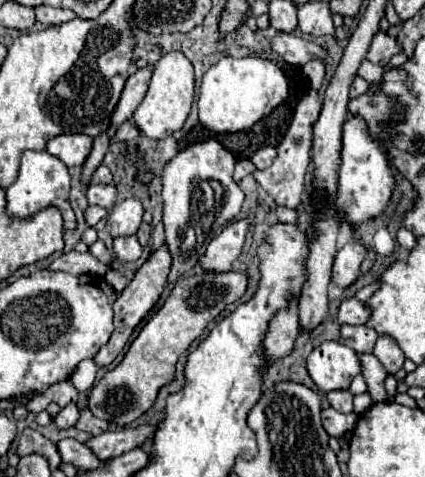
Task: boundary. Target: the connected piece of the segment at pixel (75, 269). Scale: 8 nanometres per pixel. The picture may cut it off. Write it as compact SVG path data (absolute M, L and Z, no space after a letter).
M63 253L59 259L55 259L49 265L51 271L65 271L71 275L83 275L83 273L91 273L91 275L99 275L103 277L109 271L109 265L101 263L99 259L93 259L93 255L89 253Z

